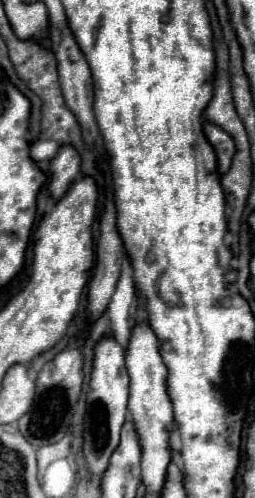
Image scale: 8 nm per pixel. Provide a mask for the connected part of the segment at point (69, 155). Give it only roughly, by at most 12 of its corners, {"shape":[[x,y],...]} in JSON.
{"shape":[[60,148],[50,162],[48,194],[58,200],[80,174],[74,148]]}

